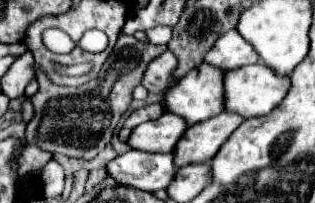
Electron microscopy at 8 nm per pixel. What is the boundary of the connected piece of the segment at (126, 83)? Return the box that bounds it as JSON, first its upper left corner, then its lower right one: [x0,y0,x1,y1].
[25,35,167,159]

